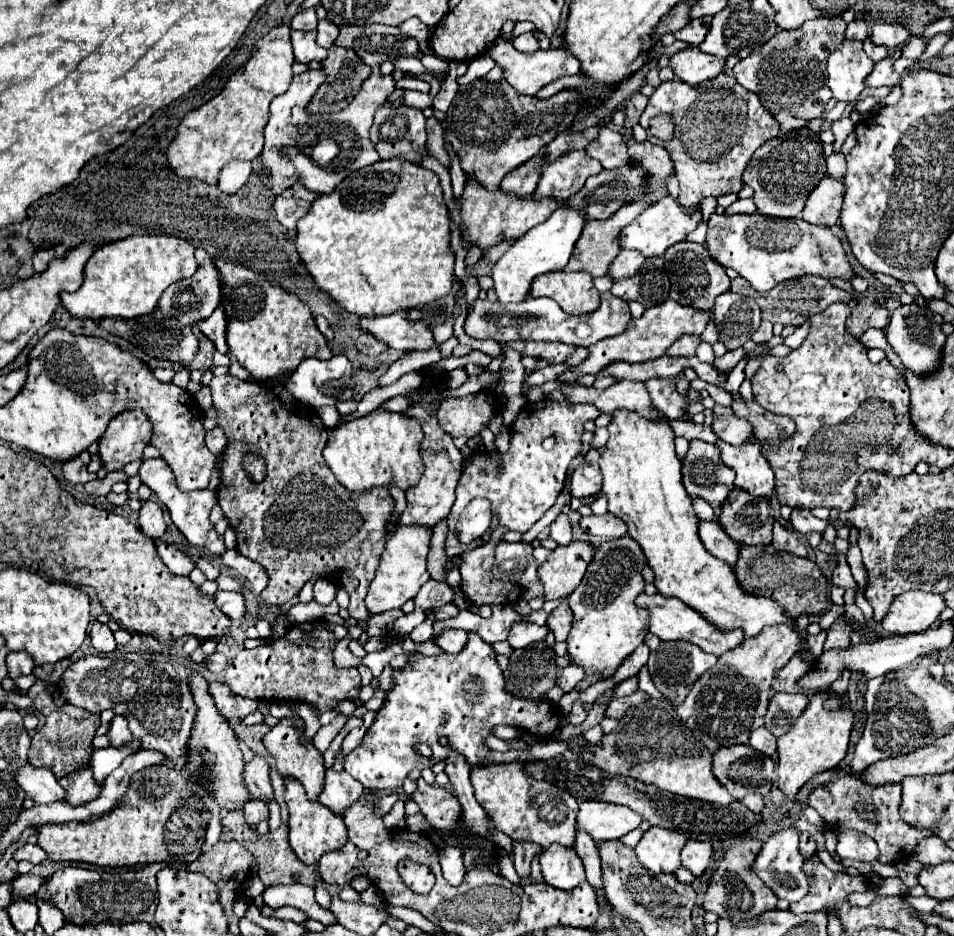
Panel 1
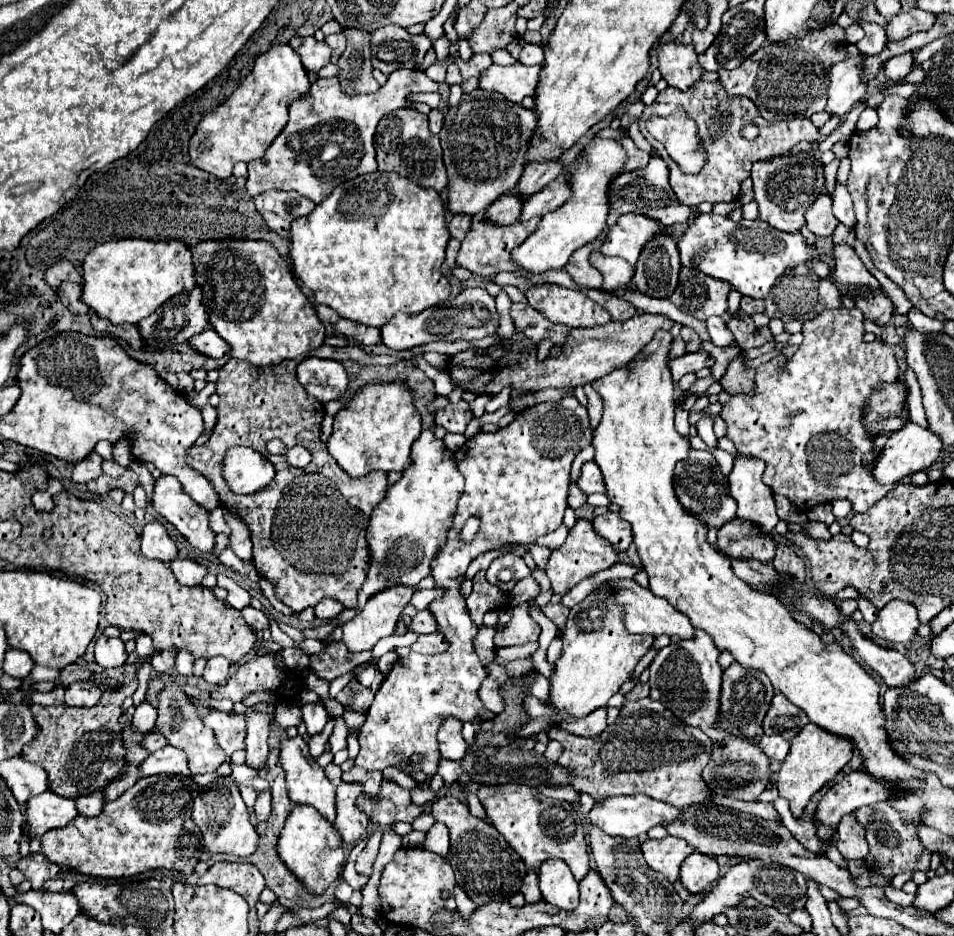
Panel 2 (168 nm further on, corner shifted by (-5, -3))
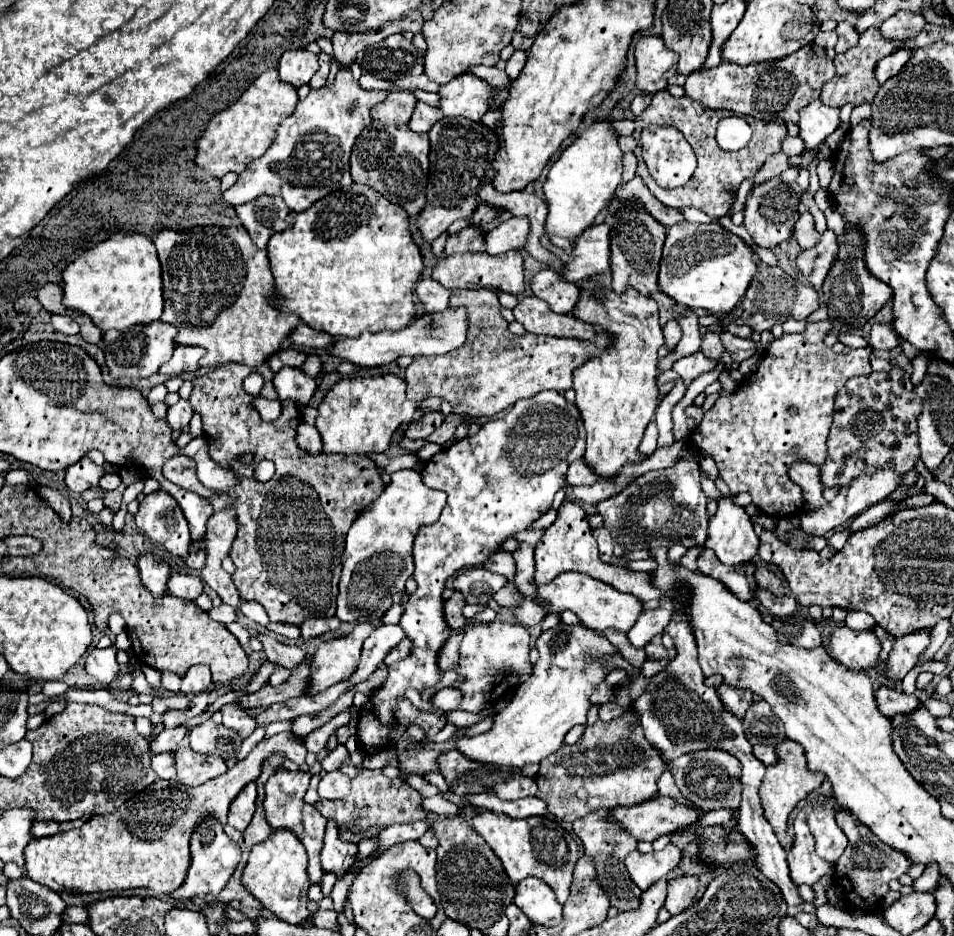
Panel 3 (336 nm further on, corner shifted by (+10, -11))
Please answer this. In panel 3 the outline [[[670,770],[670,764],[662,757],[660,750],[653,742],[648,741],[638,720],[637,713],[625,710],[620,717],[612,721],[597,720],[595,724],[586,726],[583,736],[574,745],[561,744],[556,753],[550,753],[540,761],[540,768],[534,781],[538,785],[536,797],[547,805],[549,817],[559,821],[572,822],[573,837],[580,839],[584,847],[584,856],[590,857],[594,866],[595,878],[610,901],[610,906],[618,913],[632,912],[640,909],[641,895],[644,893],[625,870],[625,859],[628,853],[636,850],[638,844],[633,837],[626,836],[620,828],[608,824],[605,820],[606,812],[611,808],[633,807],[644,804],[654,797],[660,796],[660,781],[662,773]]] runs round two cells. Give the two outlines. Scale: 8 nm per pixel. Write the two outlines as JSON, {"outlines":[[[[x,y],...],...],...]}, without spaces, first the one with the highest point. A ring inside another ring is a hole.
{"outlines":[[[[625,710],[620,717],[612,721],[597,720],[595,724],[586,726],[583,736],[574,745],[561,744],[556,753],[550,753],[540,761],[540,768],[534,781],[538,785],[536,797],[547,805],[549,817],[559,821],[573,822],[591,813],[608,811],[611,808],[633,807],[644,804],[654,797],[660,796],[660,781],[662,773],[670,770],[670,764],[662,757],[660,750],[653,742],[648,741],[638,720],[637,713]]],[[[606,809],[602,812],[591,813],[589,816],[580,817],[572,822],[573,837],[580,839],[584,847],[584,856],[590,857],[594,866],[595,878],[601,889],[604,890],[610,901],[610,906],[617,909],[618,913],[632,912],[640,909],[641,895],[644,893],[625,870],[625,859],[628,853],[636,850],[638,844],[633,837],[626,836],[620,828],[608,824],[605,820]]]]}

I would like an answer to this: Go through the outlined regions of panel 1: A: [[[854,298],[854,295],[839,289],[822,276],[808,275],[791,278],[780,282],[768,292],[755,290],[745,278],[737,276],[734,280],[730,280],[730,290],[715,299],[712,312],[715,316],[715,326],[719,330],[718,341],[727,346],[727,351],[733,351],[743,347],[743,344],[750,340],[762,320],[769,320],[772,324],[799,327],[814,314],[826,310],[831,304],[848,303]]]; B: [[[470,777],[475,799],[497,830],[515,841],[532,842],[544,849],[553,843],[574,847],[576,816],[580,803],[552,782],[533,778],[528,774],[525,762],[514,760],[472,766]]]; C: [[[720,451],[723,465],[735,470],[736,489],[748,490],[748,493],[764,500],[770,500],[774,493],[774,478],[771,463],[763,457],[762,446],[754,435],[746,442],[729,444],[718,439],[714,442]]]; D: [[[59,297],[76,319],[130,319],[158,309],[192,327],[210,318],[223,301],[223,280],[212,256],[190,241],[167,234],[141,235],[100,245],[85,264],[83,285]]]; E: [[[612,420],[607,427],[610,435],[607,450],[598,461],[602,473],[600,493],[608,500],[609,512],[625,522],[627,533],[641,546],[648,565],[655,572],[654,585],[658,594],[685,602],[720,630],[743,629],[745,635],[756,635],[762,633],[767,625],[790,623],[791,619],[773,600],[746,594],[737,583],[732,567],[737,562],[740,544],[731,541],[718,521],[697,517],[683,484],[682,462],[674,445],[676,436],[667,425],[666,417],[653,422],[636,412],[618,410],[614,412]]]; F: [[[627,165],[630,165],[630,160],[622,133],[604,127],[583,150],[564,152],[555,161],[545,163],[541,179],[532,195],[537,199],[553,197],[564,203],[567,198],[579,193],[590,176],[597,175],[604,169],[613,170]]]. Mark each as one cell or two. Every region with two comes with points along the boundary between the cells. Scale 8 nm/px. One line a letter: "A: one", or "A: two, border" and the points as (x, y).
A: two, border (730, 290), (749, 295), (757, 304), (762, 319)
B: one
C: one
D: two, border (196, 246), (196, 270), (189, 277), (174, 281), (160, 296), (157, 308)
E: two, border (699, 518), (697, 532), (702, 545), (713, 555), (732, 566)
F: two, border (584, 149), (600, 163), (603, 169)

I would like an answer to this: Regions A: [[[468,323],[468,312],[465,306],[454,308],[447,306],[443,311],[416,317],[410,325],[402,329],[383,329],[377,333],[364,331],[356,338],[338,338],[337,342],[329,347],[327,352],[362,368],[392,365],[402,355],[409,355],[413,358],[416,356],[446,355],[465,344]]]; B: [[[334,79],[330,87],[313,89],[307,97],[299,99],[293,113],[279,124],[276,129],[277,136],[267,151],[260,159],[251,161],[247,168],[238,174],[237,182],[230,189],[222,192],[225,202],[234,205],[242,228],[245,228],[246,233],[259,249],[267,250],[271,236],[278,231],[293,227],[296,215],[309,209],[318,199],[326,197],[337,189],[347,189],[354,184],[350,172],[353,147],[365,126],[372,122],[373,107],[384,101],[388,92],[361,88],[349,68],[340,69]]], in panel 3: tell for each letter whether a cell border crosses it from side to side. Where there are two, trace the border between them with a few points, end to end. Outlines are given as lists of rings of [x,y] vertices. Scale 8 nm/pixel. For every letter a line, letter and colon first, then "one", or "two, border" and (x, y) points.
A: one
B: two, border (234, 206), (261, 194), (276, 195), (297, 214)

